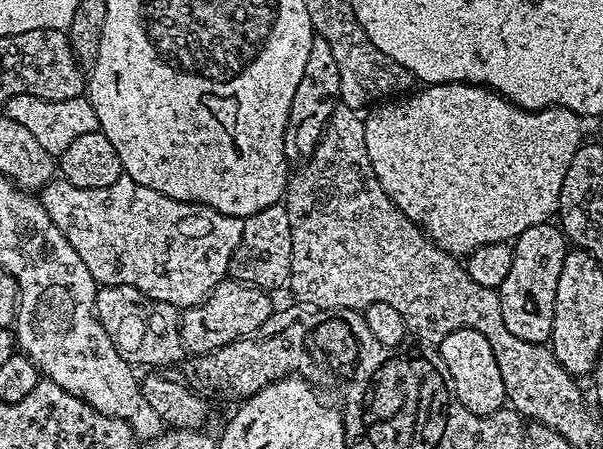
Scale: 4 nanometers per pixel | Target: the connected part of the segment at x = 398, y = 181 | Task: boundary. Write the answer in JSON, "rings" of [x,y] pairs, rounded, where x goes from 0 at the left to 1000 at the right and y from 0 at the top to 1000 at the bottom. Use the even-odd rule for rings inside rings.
{"rings":[[[711,187],[670,212],[630,229],[604,265],[605,334],[612,334],[612,361],[619,370],[619,388],[632,405],[638,432],[672,479],[693,499],[728,552],[736,552],[756,575],[773,572],[786,552],[796,552],[833,535],[847,539],[862,526],[877,503],[909,497],[927,470],[927,434],[930,405],[937,405],[937,379],[944,379],[944,361],[950,361],[950,343],[970,318],[967,305],[968,269],[950,245],[935,241],[899,241],[896,249],[879,249],[847,232],[836,214],[826,214],[811,196],[798,196],[791,187]]]}

